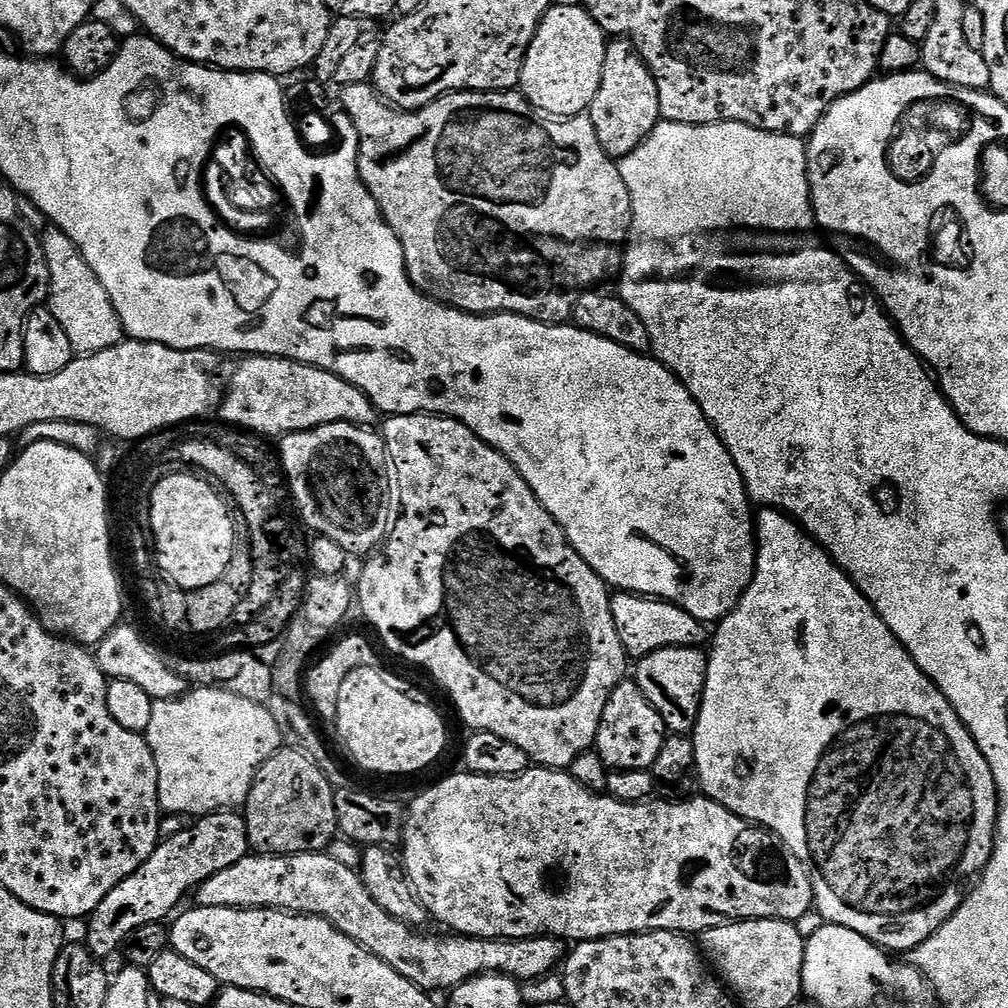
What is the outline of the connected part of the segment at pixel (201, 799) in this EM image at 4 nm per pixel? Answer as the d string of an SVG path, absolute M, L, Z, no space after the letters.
M198 686L178 699L155 700L152 704L154 709L144 737L158 768L159 804L165 813L194 814L193 817L199 818L243 807L257 770L283 747L278 726L267 705L250 702L224 688Z

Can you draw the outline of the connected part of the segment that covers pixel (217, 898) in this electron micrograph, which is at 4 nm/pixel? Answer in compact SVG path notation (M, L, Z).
M327 851L303 852L297 856L261 856L250 854L242 858L230 870L222 870L214 874L206 882L202 882L194 893L195 903L201 908L278 908L285 912L298 912L306 916L320 916L329 920L346 938L358 942L370 954L382 958L386 966L398 970L402 978L414 982L419 988L457 988L475 976L485 976L490 972L501 972L504 976L512 976L521 982L539 980L549 975L552 968L561 963L566 956L566 948L555 936L531 936L526 940L483 940L477 936L444 934L448 936L423 936L423 931L413 925L403 924L398 918L386 914L374 898L370 898L370 890L362 882L359 871L344 866L328 856Z

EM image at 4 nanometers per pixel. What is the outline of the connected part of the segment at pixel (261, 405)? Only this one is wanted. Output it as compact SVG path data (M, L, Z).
M249 355L232 372L232 381L227 381L226 391L223 393L218 416L240 430L254 432L265 438L283 438L292 432L301 432L317 428L323 424L334 422L346 422L361 426L375 425L378 419L376 407L372 405L372 399L358 386L338 378L321 368L315 368L309 364L299 364L297 360L284 360L281 356L253 356Z

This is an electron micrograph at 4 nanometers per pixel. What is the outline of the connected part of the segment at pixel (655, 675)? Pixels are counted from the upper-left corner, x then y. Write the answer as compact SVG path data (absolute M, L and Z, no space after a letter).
M663 648L654 650L654 654L639 657L634 664L634 683L642 690L642 694L658 710L665 729L672 734L688 734L695 729L700 713L700 703L704 697L706 674L708 673L708 652L699 648Z

